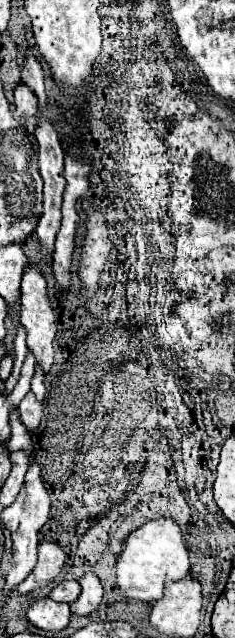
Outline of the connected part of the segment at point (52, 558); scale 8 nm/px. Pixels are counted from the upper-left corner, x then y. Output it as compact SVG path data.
M41 543L39 545L39 559L37 559L37 565L35 569L27 575L25 581L21 581L21 585L17 587L17 593L19 595L27 595L29 591L45 585L45 583L51 583L61 567L65 563L65 551L55 545L55 543Z

